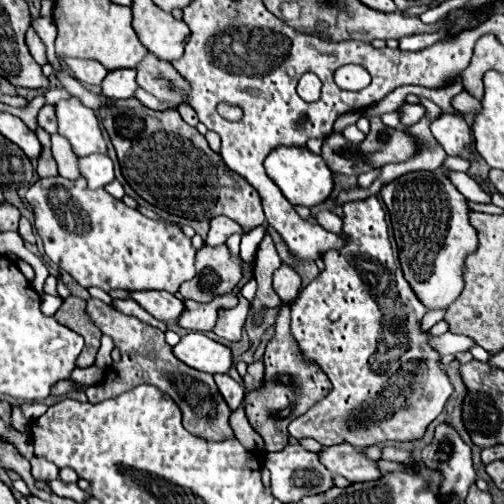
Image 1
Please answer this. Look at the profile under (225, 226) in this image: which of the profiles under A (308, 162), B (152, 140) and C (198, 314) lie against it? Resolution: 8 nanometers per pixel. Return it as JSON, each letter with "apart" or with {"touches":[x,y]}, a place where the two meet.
{"A":"apart","B":{"touches":[230,219]},"C":"apart"}

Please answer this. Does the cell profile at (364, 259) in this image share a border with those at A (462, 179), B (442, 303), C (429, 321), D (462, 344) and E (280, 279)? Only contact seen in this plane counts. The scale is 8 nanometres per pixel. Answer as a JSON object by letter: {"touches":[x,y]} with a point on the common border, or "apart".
{"A":"apart","B":{"touches":[412,289]},"C":{"touches":[420,322]},"D":{"touches":[432,347]},"E":{"touches":[295,298]}}

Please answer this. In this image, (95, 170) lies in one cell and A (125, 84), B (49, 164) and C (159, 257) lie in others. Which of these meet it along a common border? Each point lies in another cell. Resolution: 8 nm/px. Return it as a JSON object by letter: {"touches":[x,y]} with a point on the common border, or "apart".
{"A":"apart","B":"apart","C":{"touches":[87,184]}}

